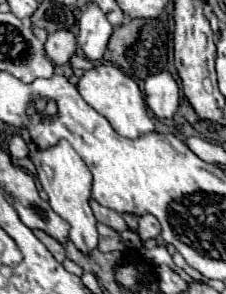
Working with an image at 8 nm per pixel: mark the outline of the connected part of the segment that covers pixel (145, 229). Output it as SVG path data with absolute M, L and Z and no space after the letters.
M152 214L140 216L138 234L140 234L142 242L146 242L146 240L150 240L150 238L158 238L158 236L160 236L160 222L156 220L156 216L152 216Z

